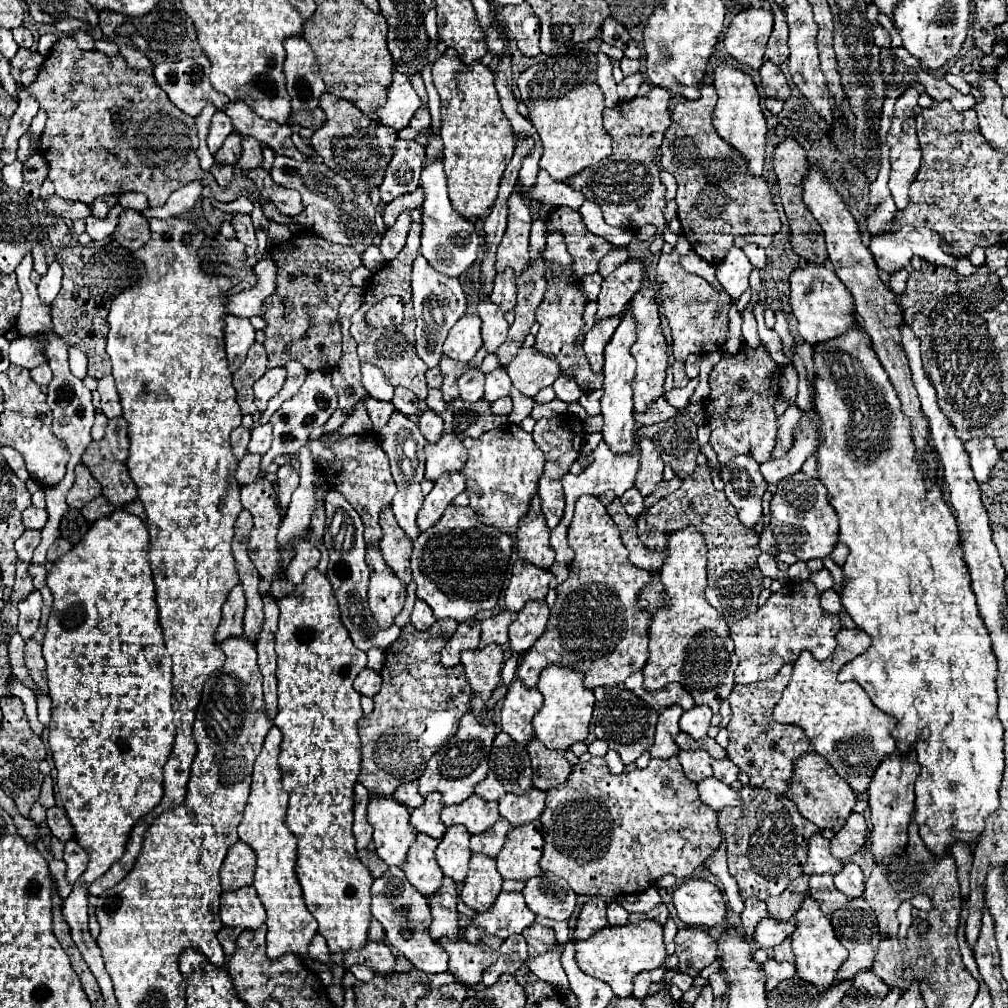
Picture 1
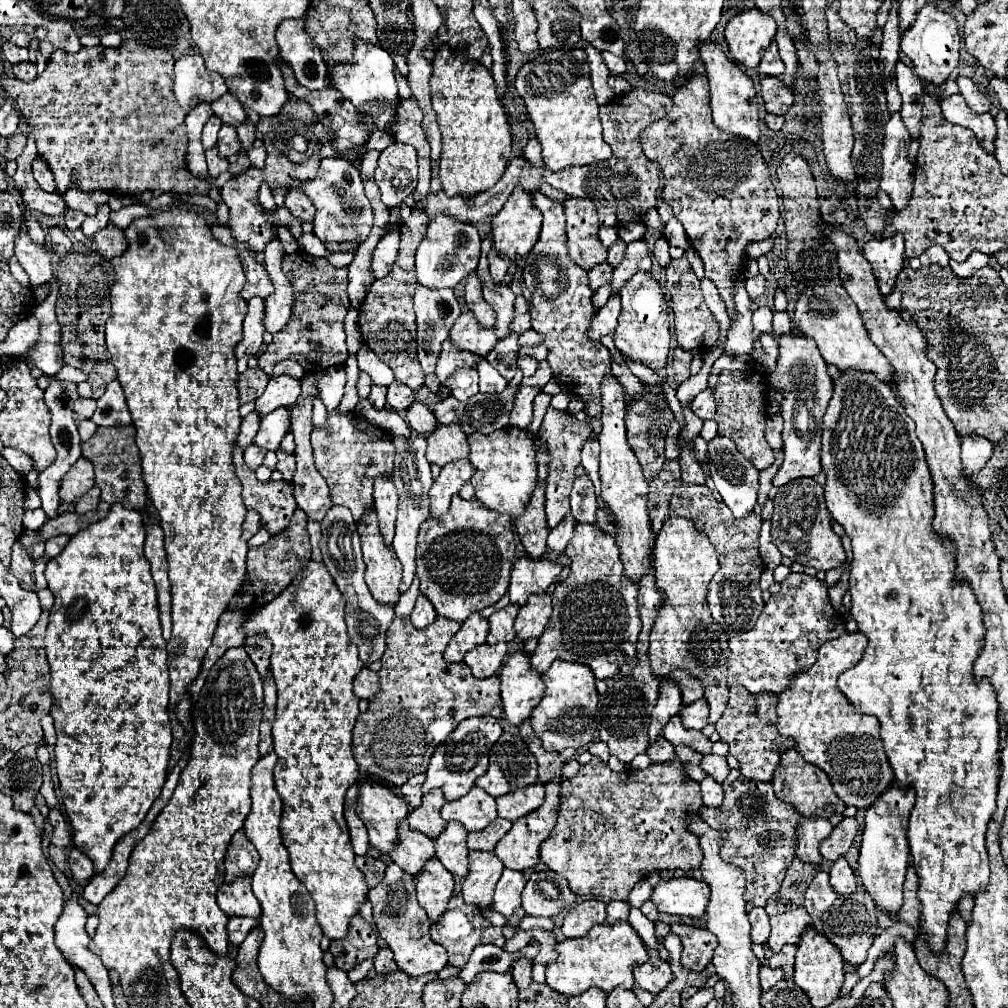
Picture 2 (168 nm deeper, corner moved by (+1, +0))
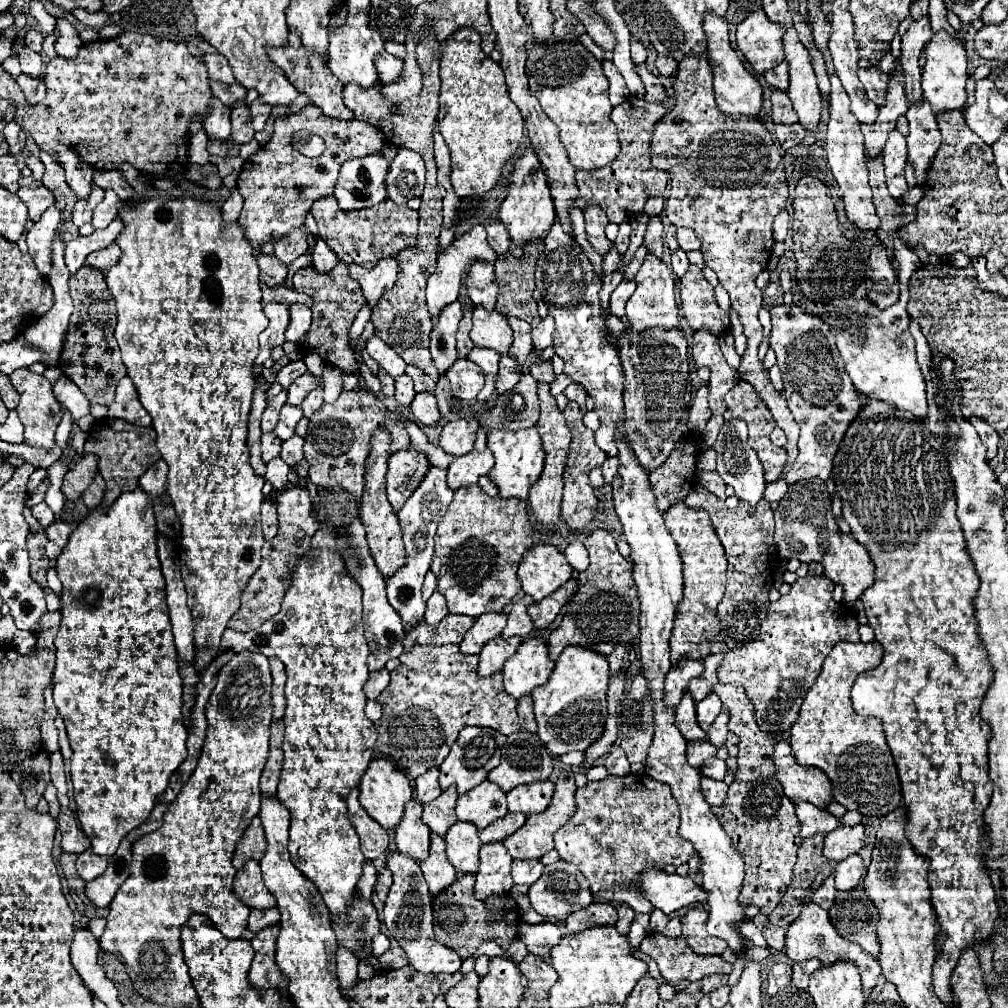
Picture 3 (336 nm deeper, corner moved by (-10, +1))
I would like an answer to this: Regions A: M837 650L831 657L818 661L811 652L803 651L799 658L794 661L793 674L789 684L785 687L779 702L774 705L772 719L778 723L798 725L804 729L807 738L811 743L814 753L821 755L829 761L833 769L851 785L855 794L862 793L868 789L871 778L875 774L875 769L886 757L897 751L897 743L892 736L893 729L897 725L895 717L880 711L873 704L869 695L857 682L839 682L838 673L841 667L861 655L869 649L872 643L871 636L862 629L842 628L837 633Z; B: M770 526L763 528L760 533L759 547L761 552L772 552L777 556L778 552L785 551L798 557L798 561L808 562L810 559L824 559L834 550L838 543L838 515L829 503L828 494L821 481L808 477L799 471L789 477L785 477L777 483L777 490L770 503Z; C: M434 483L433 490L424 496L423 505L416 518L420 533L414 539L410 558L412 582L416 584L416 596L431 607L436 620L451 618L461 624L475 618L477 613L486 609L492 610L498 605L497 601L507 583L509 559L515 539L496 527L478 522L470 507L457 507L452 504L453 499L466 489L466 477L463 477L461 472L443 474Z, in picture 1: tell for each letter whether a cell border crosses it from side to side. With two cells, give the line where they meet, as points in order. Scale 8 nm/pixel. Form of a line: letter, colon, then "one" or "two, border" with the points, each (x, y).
A: one
B: two, border (770, 526), (773, 547), (778, 551)
C: two, border (452, 504), (431, 526), (420, 532)

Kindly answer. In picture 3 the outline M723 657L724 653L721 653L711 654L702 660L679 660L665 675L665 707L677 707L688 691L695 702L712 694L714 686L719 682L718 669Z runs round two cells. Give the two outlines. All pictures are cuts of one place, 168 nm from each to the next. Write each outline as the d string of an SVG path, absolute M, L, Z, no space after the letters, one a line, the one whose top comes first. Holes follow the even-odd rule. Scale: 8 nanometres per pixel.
M724 653L711 654L702 659L704 671L701 676L693 678L689 682L688 691L695 702L704 700L713 693L714 686L719 682L718 669L723 660Z
M679 660L676 666L671 667L664 679L663 701L665 707L677 707L685 692L688 692L689 682L701 676L704 671L702 660Z

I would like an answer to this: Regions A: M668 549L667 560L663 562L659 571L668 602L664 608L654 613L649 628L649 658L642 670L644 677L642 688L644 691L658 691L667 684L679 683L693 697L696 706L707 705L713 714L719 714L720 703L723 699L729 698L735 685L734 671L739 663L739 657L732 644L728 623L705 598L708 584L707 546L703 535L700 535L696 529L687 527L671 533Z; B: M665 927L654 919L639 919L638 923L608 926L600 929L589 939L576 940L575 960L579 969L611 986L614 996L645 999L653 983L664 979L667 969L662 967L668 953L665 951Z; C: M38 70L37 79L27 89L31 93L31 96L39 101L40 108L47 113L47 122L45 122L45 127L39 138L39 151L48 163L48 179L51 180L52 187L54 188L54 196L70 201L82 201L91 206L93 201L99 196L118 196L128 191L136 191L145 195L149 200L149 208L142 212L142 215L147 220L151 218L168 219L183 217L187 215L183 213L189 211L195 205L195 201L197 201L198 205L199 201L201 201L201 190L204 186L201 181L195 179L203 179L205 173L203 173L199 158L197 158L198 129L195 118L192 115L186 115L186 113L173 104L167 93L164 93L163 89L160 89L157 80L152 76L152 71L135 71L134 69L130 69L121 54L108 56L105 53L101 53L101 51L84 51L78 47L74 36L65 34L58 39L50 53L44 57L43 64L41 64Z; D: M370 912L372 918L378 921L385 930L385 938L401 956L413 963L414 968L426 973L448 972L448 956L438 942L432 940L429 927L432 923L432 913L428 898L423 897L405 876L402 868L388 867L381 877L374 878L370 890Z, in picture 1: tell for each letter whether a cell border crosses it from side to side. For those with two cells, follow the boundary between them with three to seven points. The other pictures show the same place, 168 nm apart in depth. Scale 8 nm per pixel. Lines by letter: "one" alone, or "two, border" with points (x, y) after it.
A: one
B: two, border (661, 966), (641, 971), (633, 979), (632, 995)
C: two, border (195, 180), (179, 186), (160, 206), (149, 208)
D: one

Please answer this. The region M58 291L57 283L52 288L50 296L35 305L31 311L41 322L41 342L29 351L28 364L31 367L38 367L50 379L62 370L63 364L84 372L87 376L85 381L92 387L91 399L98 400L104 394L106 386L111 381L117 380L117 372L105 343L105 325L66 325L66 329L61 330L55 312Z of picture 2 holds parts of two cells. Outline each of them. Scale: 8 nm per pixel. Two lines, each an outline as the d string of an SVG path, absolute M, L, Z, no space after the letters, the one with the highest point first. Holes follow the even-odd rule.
M57 283L52 288L50 296L35 305L34 310L31 311L41 322L41 342L29 351L27 361L29 366L38 367L50 379L63 367L60 348L61 329L55 312L58 291L59 284Z
M66 325L61 330L60 348L62 362L85 373L92 387L91 399L98 400L104 394L106 386L117 380L117 372L112 364L111 354L105 343L105 325Z

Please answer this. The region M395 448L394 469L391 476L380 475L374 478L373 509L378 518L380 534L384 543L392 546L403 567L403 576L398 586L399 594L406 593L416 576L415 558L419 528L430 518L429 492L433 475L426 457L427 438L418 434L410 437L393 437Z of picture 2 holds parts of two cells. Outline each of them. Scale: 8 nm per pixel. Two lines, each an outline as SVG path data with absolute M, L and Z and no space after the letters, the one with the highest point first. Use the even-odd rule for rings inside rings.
M420 434L411 435L410 437L393 437L393 442L395 459L391 477L396 486L399 502L395 522L395 534L391 546L403 567L403 576L400 580L400 586L398 586L399 594L403 594L409 589L412 579L416 576L417 536L420 525L430 518L429 492L433 484L433 475L431 474L431 463L429 463L426 457L426 437Z
M380 475L374 478L373 509L378 518L380 534L384 543L391 546L395 534L395 522L399 497L391 476Z

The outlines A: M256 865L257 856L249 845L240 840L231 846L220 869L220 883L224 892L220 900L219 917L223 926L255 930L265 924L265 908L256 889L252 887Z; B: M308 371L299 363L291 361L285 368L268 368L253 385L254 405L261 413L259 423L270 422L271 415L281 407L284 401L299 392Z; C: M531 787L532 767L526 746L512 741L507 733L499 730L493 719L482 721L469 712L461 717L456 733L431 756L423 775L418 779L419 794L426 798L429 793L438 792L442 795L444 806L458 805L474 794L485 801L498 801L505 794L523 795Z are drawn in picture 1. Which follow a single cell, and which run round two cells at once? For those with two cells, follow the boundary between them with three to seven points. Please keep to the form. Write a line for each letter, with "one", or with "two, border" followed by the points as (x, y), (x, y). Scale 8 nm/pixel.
A: two, border (251, 886), (242, 886), (224, 892)
B: two, border (285, 368), (285, 380), (282, 386), (260, 412)
C: two, border (499, 730), (492, 740), (487, 757), (486, 775), (473, 788), (474, 793)

